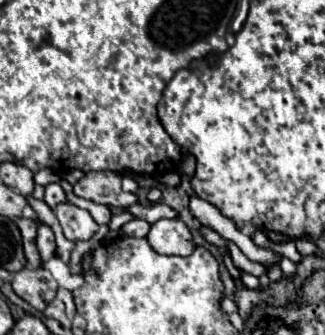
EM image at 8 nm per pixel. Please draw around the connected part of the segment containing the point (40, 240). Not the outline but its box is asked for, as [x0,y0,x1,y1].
[36,224,56,262]

